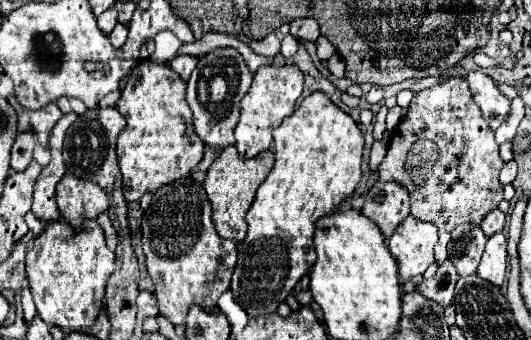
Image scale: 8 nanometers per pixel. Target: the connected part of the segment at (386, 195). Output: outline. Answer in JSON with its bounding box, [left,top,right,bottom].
[361,181,409,239]

